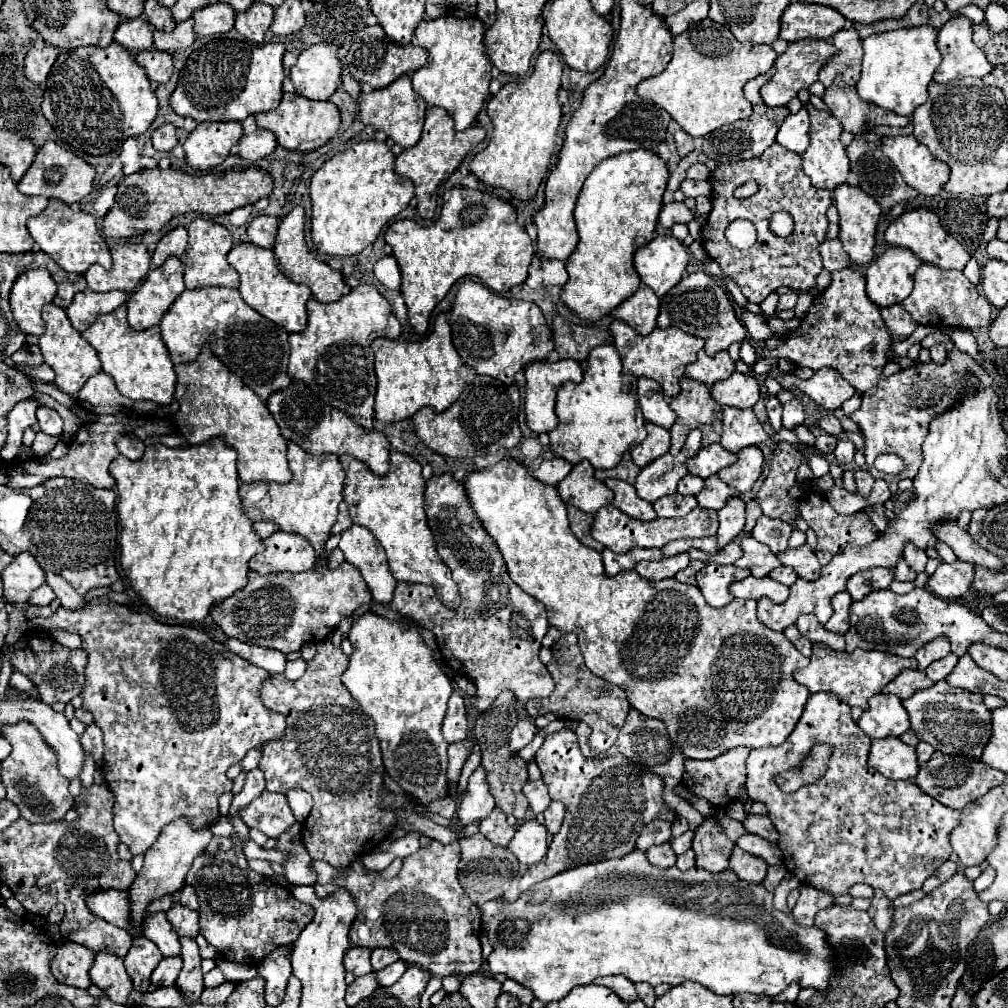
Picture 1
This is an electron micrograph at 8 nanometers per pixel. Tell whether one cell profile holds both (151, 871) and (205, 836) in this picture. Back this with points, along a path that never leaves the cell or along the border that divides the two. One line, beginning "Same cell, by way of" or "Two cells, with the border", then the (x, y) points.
Same cell, by way of (171, 862)

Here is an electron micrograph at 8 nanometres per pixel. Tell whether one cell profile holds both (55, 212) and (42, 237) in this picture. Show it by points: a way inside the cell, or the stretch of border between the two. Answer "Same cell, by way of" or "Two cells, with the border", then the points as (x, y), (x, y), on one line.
Same cell, by way of (50, 225)

